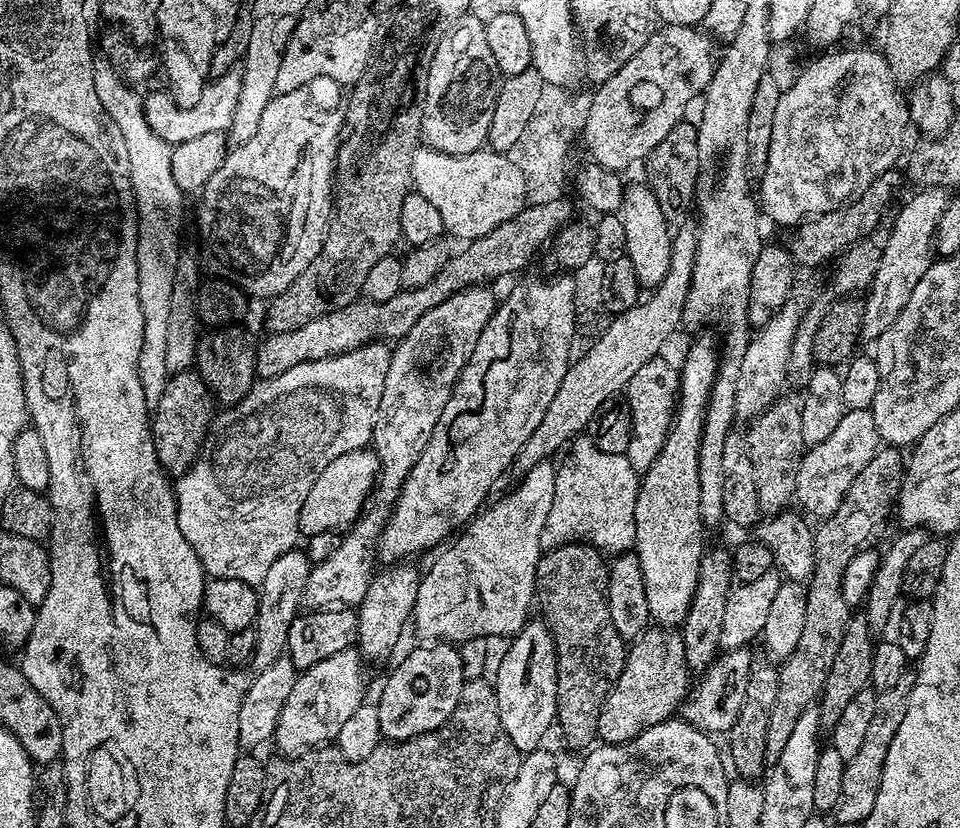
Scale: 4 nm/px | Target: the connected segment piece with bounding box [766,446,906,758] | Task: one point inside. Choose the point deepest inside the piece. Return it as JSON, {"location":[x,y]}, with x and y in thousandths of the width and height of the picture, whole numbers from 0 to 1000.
{"location":[898,623]}

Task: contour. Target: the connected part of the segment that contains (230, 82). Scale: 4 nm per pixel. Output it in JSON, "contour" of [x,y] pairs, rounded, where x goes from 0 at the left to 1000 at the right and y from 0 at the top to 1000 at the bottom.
{"contour":[[[245,79],[235,87],[222,93],[214,100],[210,115],[195,128],[186,128],[178,112],[172,107],[149,117],[150,136],[156,155],[177,175],[189,174],[195,168],[207,163],[239,158],[243,150],[244,132],[248,128],[248,117],[252,109],[253,81]]]}

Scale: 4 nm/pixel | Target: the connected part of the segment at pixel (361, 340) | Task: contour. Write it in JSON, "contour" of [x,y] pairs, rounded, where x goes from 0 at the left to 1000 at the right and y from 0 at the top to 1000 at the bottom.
{"contour":[[[586,239],[569,248],[550,246],[534,266],[528,266],[510,283],[491,291],[476,309],[475,306],[468,308],[465,321],[460,321],[460,326],[456,326],[454,335],[444,341],[444,345],[421,348],[402,365],[376,360],[365,370],[335,379],[335,384],[327,384],[327,389],[319,389],[319,394],[310,394],[310,399],[282,402],[278,407],[280,411],[275,417],[272,414],[267,423],[268,455],[280,459],[298,452],[302,442],[368,425],[378,415],[420,411],[442,379],[448,379],[448,374],[460,370],[460,365],[470,357],[488,348],[507,344],[513,341],[508,338],[517,338],[520,333],[544,327],[553,316],[554,308],[597,264],[596,246],[592,242]]]}

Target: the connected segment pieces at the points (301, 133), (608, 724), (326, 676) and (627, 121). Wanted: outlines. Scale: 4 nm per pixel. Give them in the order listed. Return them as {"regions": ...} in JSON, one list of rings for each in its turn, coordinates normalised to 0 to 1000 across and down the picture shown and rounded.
{"regions":[[[[318,107],[302,109],[284,116],[282,123],[273,136],[273,147],[269,147],[269,159],[265,167],[260,167],[254,174],[245,175],[239,182],[238,190],[227,200],[227,210],[215,220],[215,225],[207,233],[206,240],[213,248],[208,251],[208,285],[213,289],[213,304],[217,309],[225,309],[226,335],[239,338],[241,343],[246,343],[254,349],[259,359],[276,357],[282,360],[294,355],[302,341],[315,332],[323,316],[327,316],[329,309],[338,301],[338,293],[342,287],[342,278],[348,262],[348,214],[350,210],[350,184],[354,179],[356,168],[356,156],[359,153],[358,141],[352,134],[341,135],[338,130],[332,130],[327,122],[321,117],[322,112]]],[[[679,756],[654,783],[650,808],[623,865],[623,890],[630,899],[655,899],[665,886],[701,868],[719,839],[713,769],[696,756]]],[[[365,781],[309,815],[306,833],[302,833],[302,843],[298,843],[298,853],[294,853],[292,859],[285,890],[285,899],[297,908],[297,914],[315,913],[322,906],[345,900],[349,895],[352,882],[356,882],[365,862],[380,849],[379,806],[381,802],[374,786]]],[[[698,31],[684,33],[679,45],[671,52],[669,60],[647,77],[645,85],[634,97],[624,103],[622,111],[616,112],[615,135],[608,143],[606,170],[620,197],[626,198],[631,205],[646,210],[649,203],[657,198],[674,194],[675,188],[702,157],[704,150],[714,144],[713,134],[721,126],[721,120],[728,117],[738,106],[746,87],[747,64],[742,64],[744,48],[736,37],[728,33]]]]}

